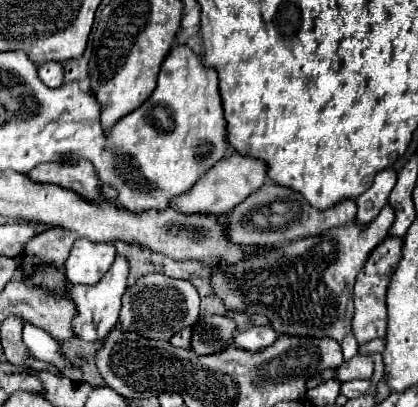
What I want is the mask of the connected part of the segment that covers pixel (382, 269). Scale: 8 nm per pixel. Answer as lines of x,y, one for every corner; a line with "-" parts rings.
385,238
367,258
365,266
361,268
357,282
355,282
355,318
353,318
353,334
357,342
369,342
373,338
383,338
387,330
387,306
385,306
385,294
391,280
391,274
395,272
399,260
401,260
401,238

